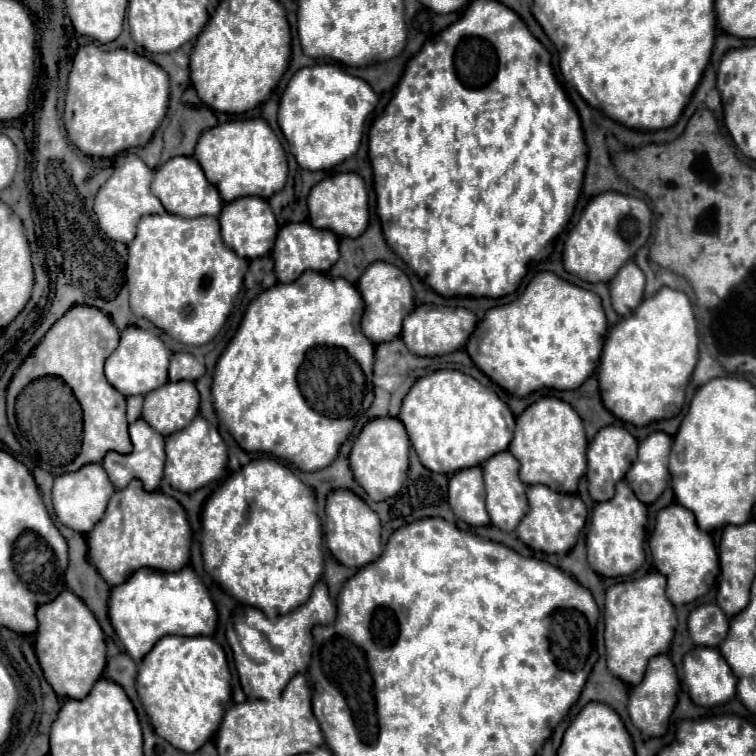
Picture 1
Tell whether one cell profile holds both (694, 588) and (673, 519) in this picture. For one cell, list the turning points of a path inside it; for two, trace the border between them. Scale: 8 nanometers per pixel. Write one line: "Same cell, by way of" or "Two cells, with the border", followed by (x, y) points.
Same cell, by way of (684, 586)

